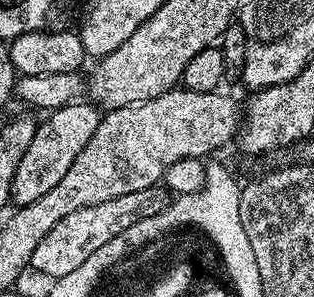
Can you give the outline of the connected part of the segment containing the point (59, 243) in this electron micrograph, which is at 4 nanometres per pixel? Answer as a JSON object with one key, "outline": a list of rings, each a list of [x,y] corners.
{"outline":[[[160,185],[143,188],[143,192],[127,192],[127,196],[115,196],[115,200],[103,200],[103,204],[91,204],[87,208],[79,208],[79,212],[71,212],[71,216],[63,216],[43,240],[39,240],[39,248],[33,253],[32,269],[46,274],[49,280],[56,280],[75,272],[83,260],[103,248],[107,240],[115,240],[119,232],[127,232],[131,224],[144,218],[163,212],[167,205],[166,191]]]}

